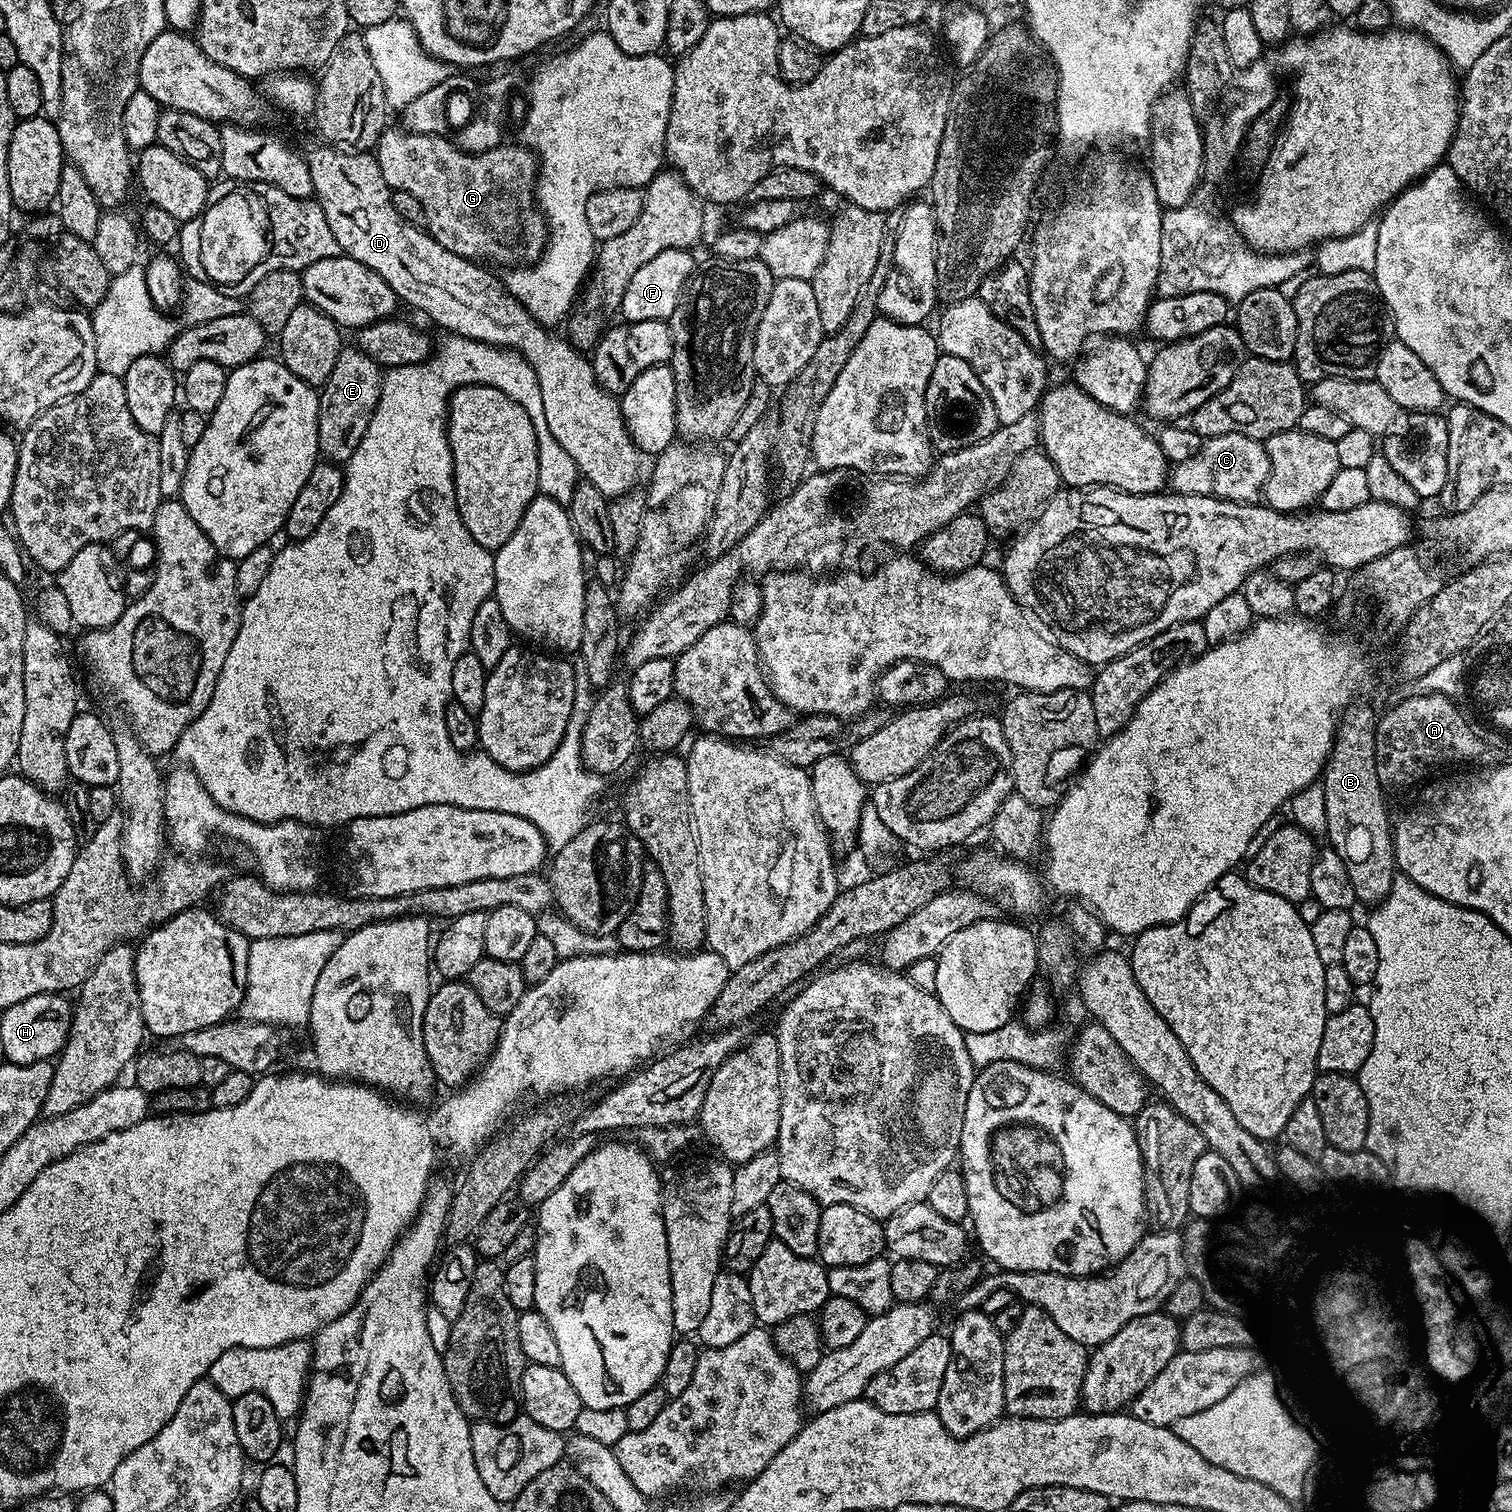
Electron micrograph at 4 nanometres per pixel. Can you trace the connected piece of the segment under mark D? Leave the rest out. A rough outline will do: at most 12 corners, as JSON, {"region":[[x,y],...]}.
{"region":[[307,153],[341,253],[445,333],[511,348],[609,498],[642,453],[591,359],[394,210],[375,155]]}

